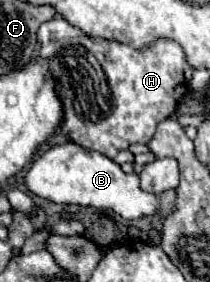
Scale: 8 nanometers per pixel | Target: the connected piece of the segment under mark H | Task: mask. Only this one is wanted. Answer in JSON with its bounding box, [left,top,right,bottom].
[37,18,189,158]

